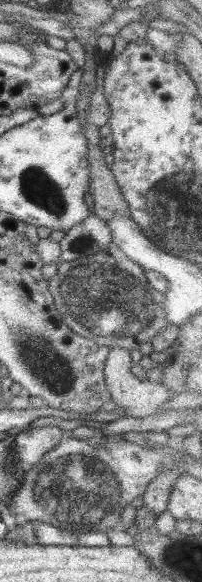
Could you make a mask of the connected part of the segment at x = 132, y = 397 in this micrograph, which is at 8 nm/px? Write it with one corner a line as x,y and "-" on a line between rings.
112,347
105,361
104,375
107,383
111,399
116,403
118,409
123,409
126,416
144,419
149,415
158,412
162,405
170,401
178,393
175,390
168,389
162,383
141,380
130,372
132,360
130,357
130,349
122,349
121,347

